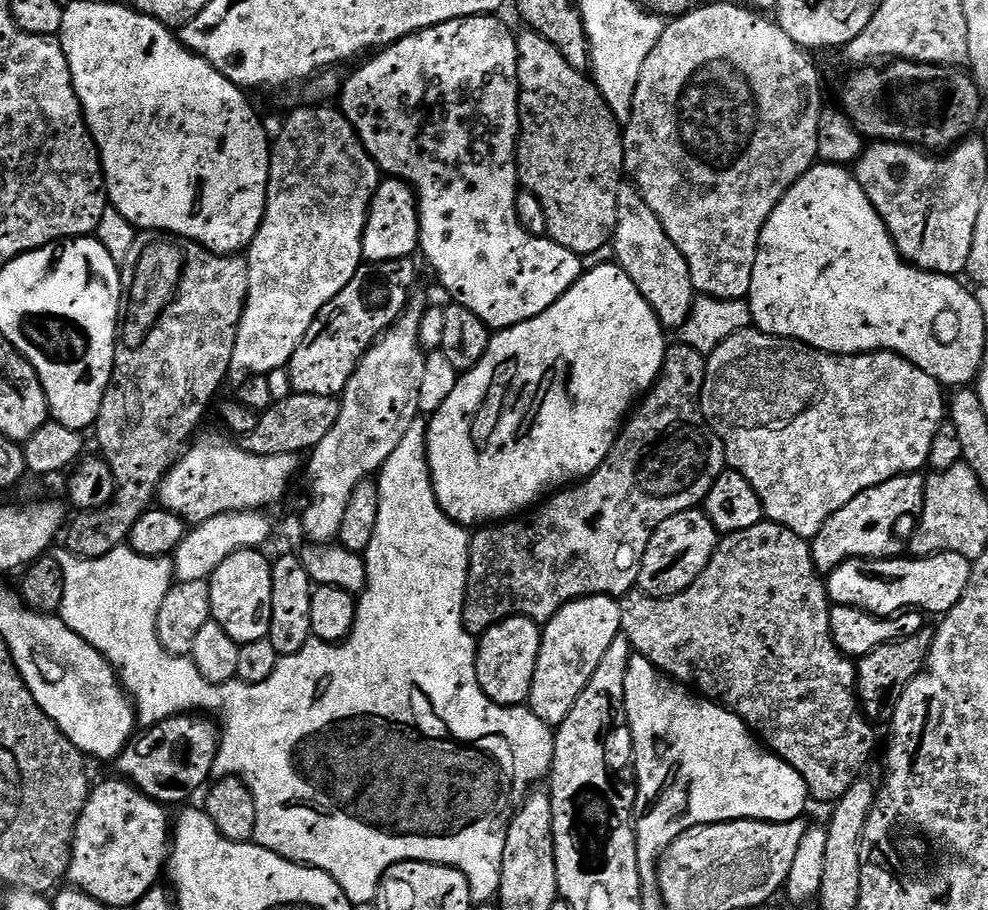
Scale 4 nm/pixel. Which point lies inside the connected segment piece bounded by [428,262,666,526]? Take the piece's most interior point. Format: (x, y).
(546, 404)

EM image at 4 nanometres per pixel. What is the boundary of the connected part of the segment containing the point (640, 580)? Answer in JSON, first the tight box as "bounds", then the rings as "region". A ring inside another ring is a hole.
{"bounds":[636,507,718,600],"region":[[[699,507],[687,508],[674,518],[666,518],[658,530],[652,532],[646,546],[646,554],[640,563],[640,573],[636,579],[636,588],[646,596],[657,596],[660,600],[667,596],[677,596],[694,581],[700,579],[702,570],[716,552],[718,533],[714,522]]]}

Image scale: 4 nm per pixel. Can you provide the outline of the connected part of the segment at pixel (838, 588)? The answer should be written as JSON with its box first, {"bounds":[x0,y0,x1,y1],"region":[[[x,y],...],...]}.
{"bounds":[826,552,972,618],"region":[[[940,552],[937,556],[904,559],[869,558],[840,564],[826,576],[829,601],[833,605],[861,608],[872,616],[892,618],[905,610],[943,614],[962,598],[972,573],[972,564],[962,554]]]}

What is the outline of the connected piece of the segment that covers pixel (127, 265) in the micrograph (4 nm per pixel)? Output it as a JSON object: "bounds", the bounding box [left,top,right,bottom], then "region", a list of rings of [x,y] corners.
{"bounds":[66,230,250,560],"region":[[[144,230],[137,235],[130,254],[122,261],[122,284],[126,289],[127,307],[122,312],[122,323],[118,328],[112,377],[108,383],[108,389],[94,425],[94,433],[96,432],[96,440],[102,447],[124,448],[124,456],[128,459],[128,469],[125,470],[124,476],[122,472],[122,478],[117,479],[116,497],[112,499],[110,504],[107,504],[105,508],[99,508],[97,512],[80,512],[76,514],[73,520],[71,517],[70,523],[66,528],[66,536],[68,532],[67,551],[81,560],[102,558],[116,548],[125,547],[130,530],[134,530],[138,518],[142,518],[149,508],[153,507],[160,490],[160,483],[164,481],[164,475],[184,455],[190,444],[188,439],[199,430],[200,423],[203,422],[204,415],[208,412],[208,407],[215,402],[216,395],[219,394],[220,387],[224,384],[224,379],[229,379],[232,370],[232,355],[238,338],[238,326],[240,325],[242,310],[246,306],[246,298],[250,290],[250,270],[248,269],[248,261],[243,255],[212,252],[208,248],[203,248],[196,240],[187,240],[185,236],[173,236],[170,232]]]}

